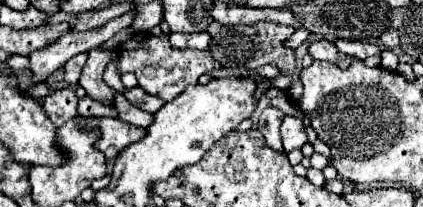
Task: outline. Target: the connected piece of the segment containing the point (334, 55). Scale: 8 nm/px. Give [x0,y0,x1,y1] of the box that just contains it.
[308,40,356,68]

